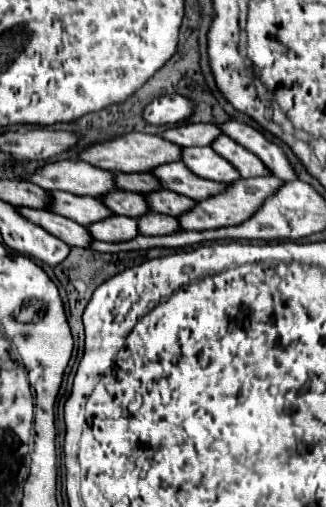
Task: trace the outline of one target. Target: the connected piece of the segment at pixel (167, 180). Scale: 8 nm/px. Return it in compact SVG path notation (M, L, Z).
M172 162L172 164L158 166L154 174L162 182L162 186L166 186L166 190L184 194L194 200L202 200L202 198L208 198L210 194L218 194L218 190L222 190L224 186L222 182L196 176L194 172L186 168L184 162Z

